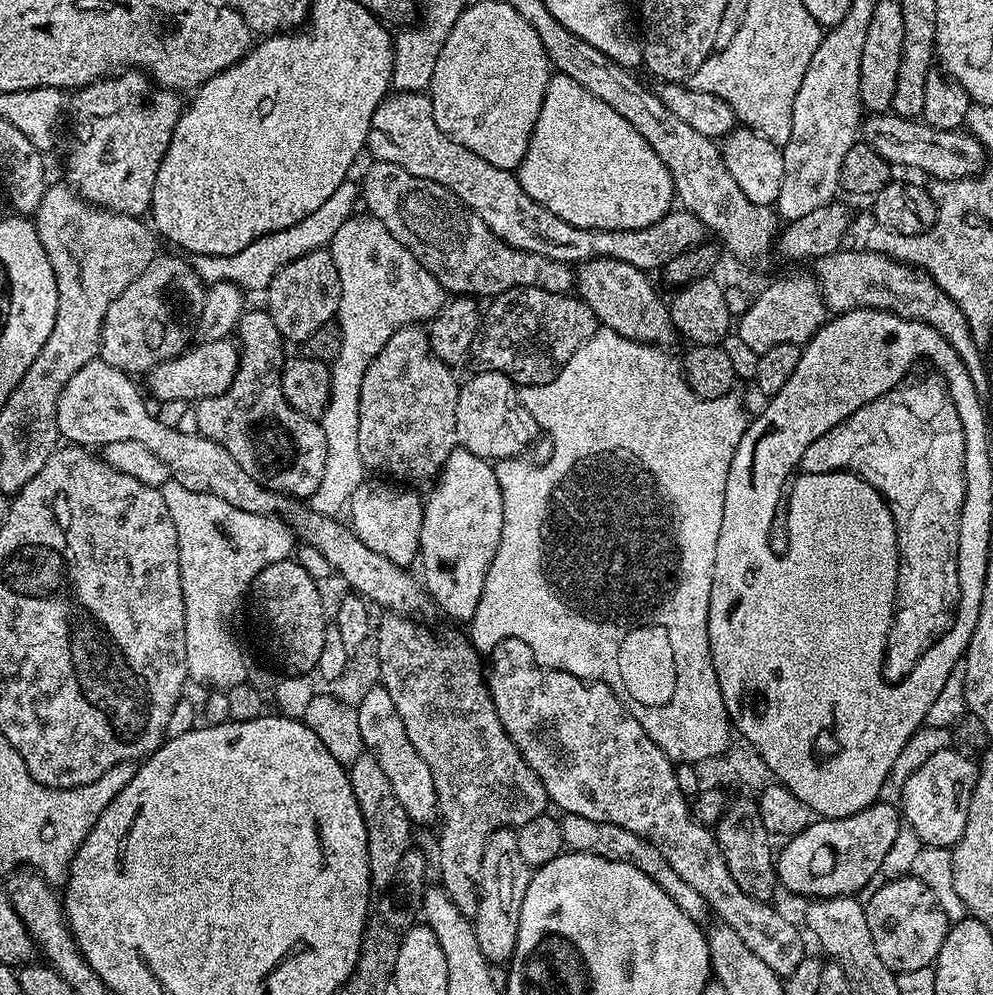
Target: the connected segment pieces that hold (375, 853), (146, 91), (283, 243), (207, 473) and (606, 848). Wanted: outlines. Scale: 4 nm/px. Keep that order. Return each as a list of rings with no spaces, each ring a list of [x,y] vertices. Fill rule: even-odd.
[[[363,754],[349,769],[349,780],[355,790],[355,798],[362,811],[363,824],[367,830],[367,860],[371,878],[369,885],[376,891],[387,890],[395,883],[402,855],[412,846],[412,823],[406,810],[394,795],[389,778],[383,773],[377,760],[371,754]]]
[[[141,71],[124,72],[122,76],[99,78],[75,93],[76,120],[80,123],[81,140],[73,146],[68,156],[66,184],[80,199],[92,206],[117,212],[121,216],[140,218],[152,207],[158,166],[170,146],[172,131],[176,129],[182,113],[181,93],[163,86],[153,86]]]
[[[349,178],[314,210],[314,214],[306,214],[302,222],[290,226],[281,232],[271,232],[246,246],[246,250],[238,250],[238,254],[233,256],[197,256],[194,260],[196,273],[205,282],[215,282],[220,280],[238,281],[241,287],[246,290],[250,288],[267,289],[271,280],[288,263],[294,262],[303,255],[320,249],[327,249],[332,243],[334,234],[338,234],[338,229],[342,222],[353,219],[358,208],[358,184],[355,179]]]
[[[99,358],[84,366],[66,394],[60,397],[58,422],[63,439],[76,446],[107,446],[127,440],[142,442],[142,446],[150,446],[150,450],[164,460],[176,481],[186,486],[186,490],[214,494],[214,498],[222,498],[222,502],[230,502],[230,506],[238,506],[238,510],[246,510],[250,514],[283,518],[299,539],[301,536],[300,540],[305,545],[325,555],[332,568],[337,573],[341,572],[345,582],[353,584],[361,597],[381,596],[386,602],[392,602],[397,599],[392,593],[392,584],[400,584],[400,598],[408,598],[408,580],[413,576],[411,571],[395,565],[380,554],[372,553],[344,520],[343,524],[336,516],[324,516],[305,505],[303,508],[299,499],[258,483],[246,470],[242,470],[242,466],[238,466],[238,462],[224,455],[218,442],[207,440],[199,434],[179,433],[164,426],[152,412],[148,413],[142,401],[136,400],[136,392],[128,380],[131,379],[120,369]],[[99,376],[108,376],[108,380],[96,380]]]
[[[578,814],[561,815],[558,821],[563,843],[571,851],[589,852],[602,858],[626,862],[630,866],[642,870],[642,874],[646,874],[652,879],[691,920],[704,922],[708,914],[710,915],[710,905],[702,898],[702,894],[698,894],[698,890],[694,890],[694,886],[690,886],[690,882],[685,882],[675,872],[674,866],[670,866],[670,862],[666,862],[666,858],[662,858],[662,854],[658,854],[658,850],[654,850],[654,846],[650,846],[650,842],[646,842],[646,838],[642,838],[622,826],[614,826],[610,822],[594,822],[590,818],[582,818]]]

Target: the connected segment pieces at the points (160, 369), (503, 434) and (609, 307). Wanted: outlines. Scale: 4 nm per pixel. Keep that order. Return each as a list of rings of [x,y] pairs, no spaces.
[[[231,339],[208,341],[185,350],[172,360],[163,360],[146,372],[148,388],[157,396],[157,401],[188,400],[195,402],[222,394],[236,381],[236,373],[242,367],[242,352]]]
[[[477,371],[477,376],[472,376],[468,381],[460,384],[458,394],[458,410],[456,411],[456,439],[459,447],[470,450],[470,454],[478,454],[483,460],[495,462],[507,460],[521,455],[524,444],[520,441],[520,416],[516,413],[515,398],[517,389],[509,376],[500,372]]]
[[[608,254],[603,258],[583,261],[575,269],[574,288],[580,299],[588,303],[590,310],[594,310],[597,321],[603,327],[612,328],[631,340],[668,346],[674,337],[672,313],[665,301],[663,304],[656,300],[656,292],[644,276],[647,275],[641,269],[630,266],[630,262],[620,262]]]

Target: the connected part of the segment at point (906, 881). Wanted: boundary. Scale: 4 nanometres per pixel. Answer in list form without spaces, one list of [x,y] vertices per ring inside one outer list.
[[[913,876],[884,883],[868,910],[874,946],[888,969],[897,974],[933,965],[950,927],[948,916],[932,890]]]

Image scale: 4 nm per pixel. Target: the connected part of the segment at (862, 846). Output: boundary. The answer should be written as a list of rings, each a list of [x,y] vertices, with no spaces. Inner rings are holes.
[[[875,801],[870,807],[856,813],[811,821],[805,830],[791,837],[776,858],[779,885],[794,894],[814,900],[857,895],[858,891],[868,885],[875,875],[878,876],[881,873],[883,860],[893,847],[902,825],[899,809],[882,801]]]

